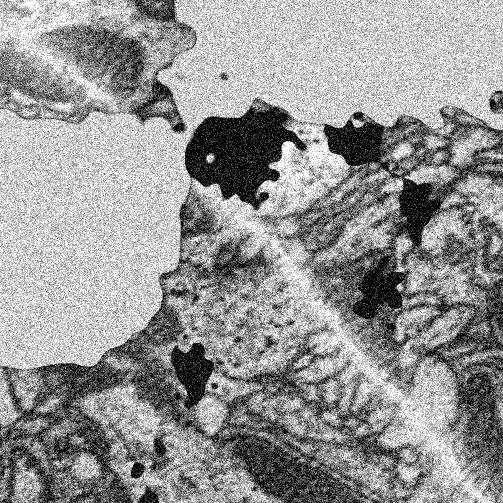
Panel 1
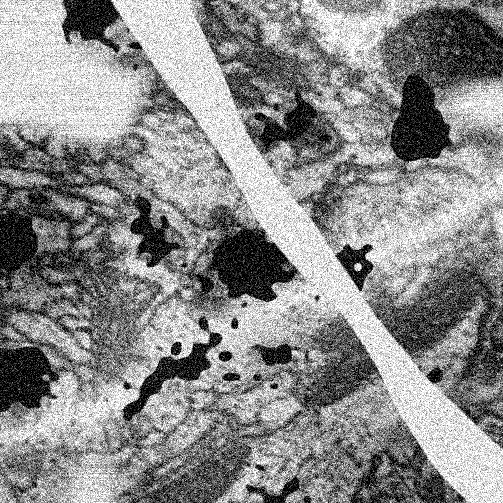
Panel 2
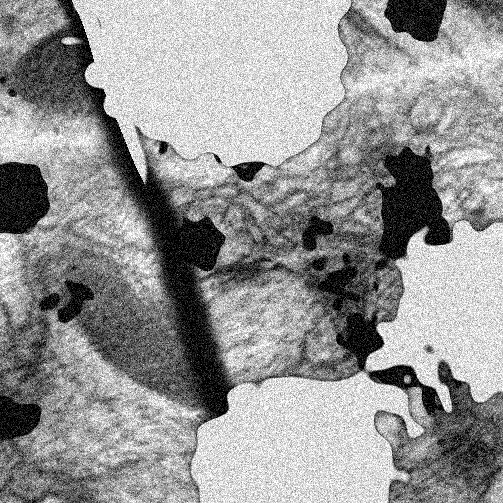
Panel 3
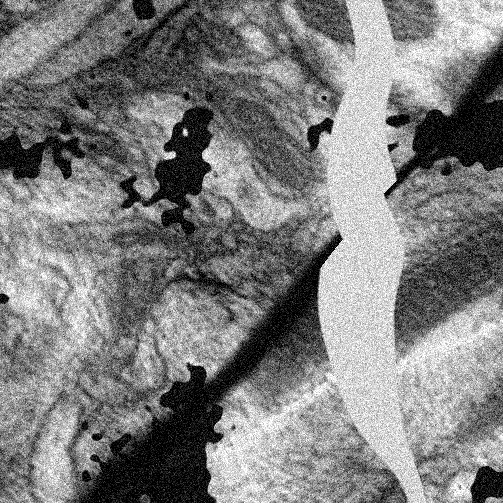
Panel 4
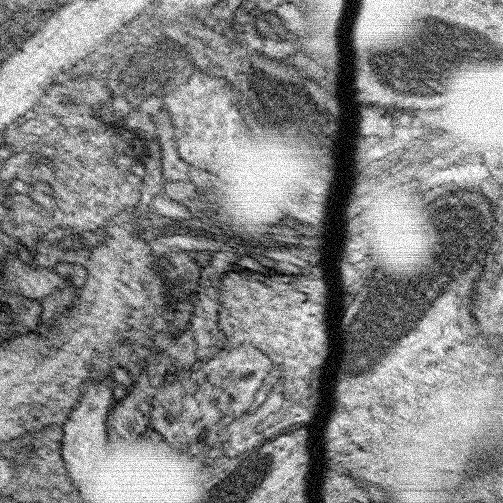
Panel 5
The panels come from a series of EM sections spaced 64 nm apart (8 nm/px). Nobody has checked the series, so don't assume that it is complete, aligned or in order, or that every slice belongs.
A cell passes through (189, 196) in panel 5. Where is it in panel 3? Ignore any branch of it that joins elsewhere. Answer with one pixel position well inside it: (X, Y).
(343, 190)

